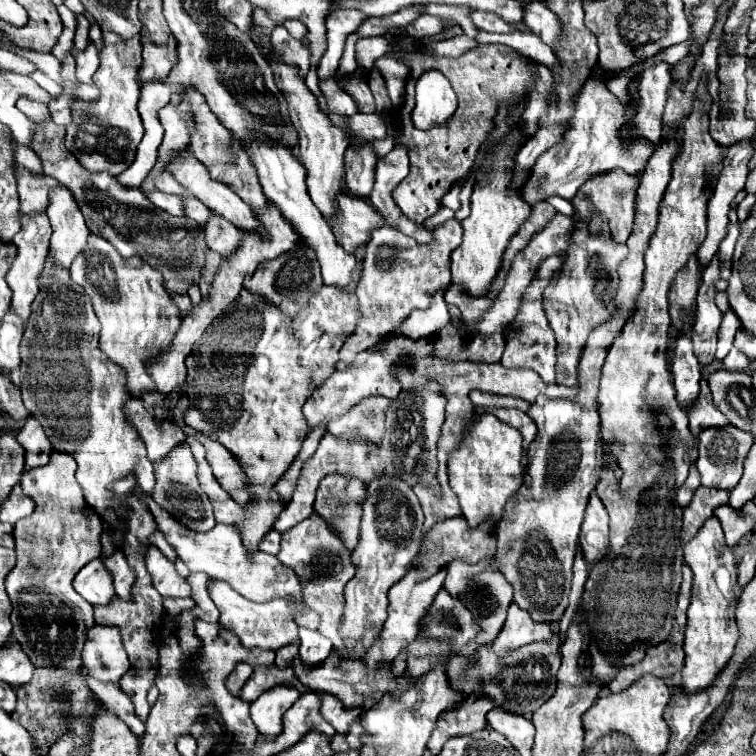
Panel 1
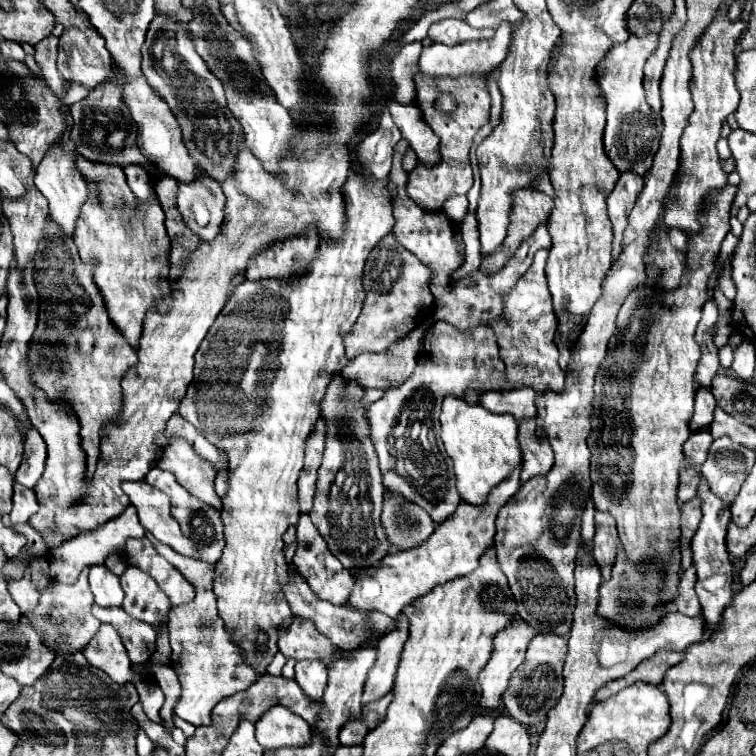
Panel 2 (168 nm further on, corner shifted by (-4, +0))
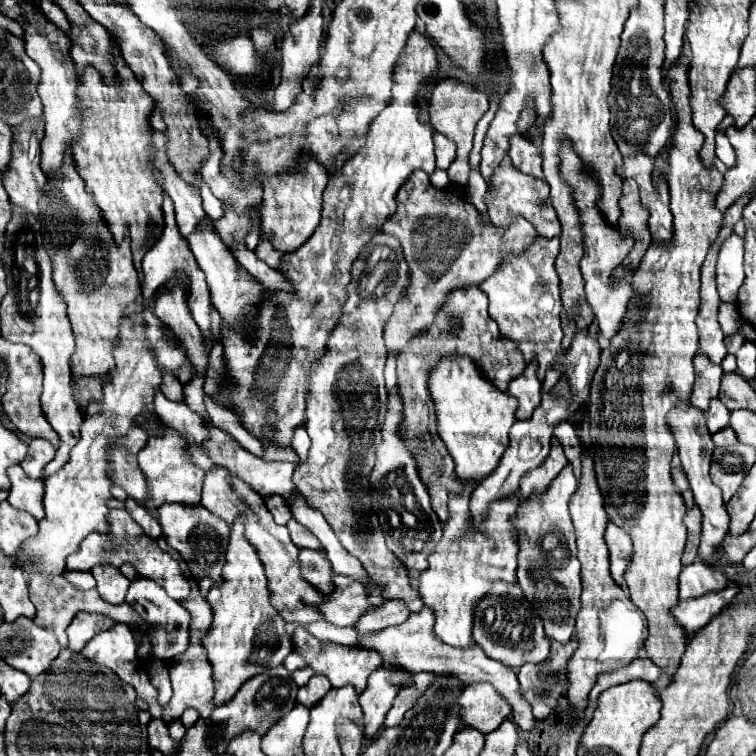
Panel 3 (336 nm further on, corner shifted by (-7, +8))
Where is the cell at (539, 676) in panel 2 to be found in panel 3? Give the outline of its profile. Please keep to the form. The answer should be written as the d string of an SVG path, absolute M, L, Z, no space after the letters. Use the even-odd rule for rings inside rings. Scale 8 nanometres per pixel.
M573 638L567 644L551 642L551 654L547 662L519 668L519 682L523 696L533 706L533 714L537 720L545 720L557 706L561 694L567 690L567 662L577 648L577 640Z

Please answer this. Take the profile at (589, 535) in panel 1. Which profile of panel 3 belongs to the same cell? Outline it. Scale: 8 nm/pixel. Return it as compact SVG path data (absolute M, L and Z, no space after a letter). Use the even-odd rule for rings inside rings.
M609 522L607 532L605 532L605 540L607 540L609 552L611 552L611 576L621 586L625 582L625 572L627 572L631 558L633 558L631 538L619 526Z

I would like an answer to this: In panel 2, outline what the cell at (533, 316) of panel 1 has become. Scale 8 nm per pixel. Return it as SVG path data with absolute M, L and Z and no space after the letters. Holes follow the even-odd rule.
M548 250L536 252L536 258L524 278L512 288L508 298L504 298L504 314L498 322L506 322L506 330L498 334L500 358L506 366L508 378L516 382L516 388L530 386L538 392L554 390L560 392L565 386L566 373L558 366L558 348L556 348L556 314L552 308L552 298L548 294L548 284L544 276Z

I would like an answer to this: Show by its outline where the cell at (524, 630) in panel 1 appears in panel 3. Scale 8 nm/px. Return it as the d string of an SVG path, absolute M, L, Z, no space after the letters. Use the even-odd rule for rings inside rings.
M487 682L471 684L461 696L461 722L463 728L475 728L481 734L489 734L499 726L503 720L511 716L511 706L495 694L493 686L487 686Z

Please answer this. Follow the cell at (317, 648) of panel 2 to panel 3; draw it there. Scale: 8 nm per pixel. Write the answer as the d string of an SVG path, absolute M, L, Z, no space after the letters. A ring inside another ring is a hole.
M299 628L295 630L295 650L307 660L307 664L315 670L315 674L323 674L325 678L329 678L333 688L341 688L341 686L353 686L357 694L361 694L367 688L367 678L373 670L377 670L383 660L375 650L357 650L353 646L339 646L339 644L323 644L317 638L313 638L307 630Z

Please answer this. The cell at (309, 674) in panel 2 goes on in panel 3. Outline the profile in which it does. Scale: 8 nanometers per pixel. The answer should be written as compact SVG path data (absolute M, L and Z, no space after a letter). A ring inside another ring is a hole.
M315 674L307 686L299 688L299 694L297 694L297 702L307 706L307 708L313 708L325 694L327 690L331 690L331 684L327 682L327 678L323 678L321 674Z

